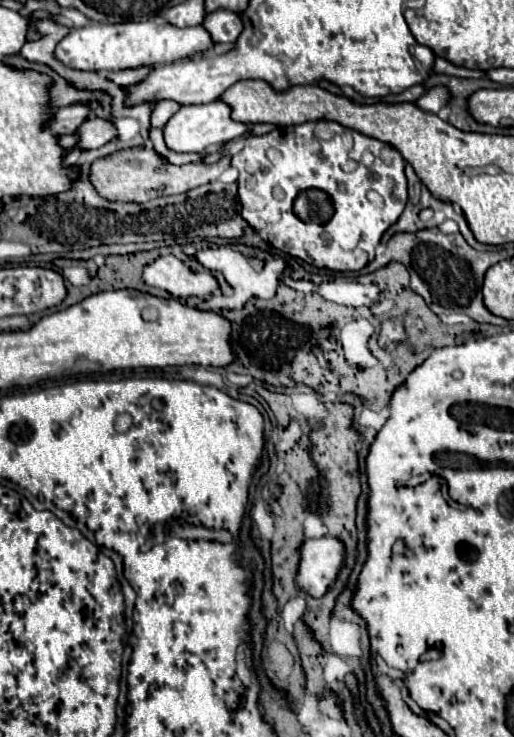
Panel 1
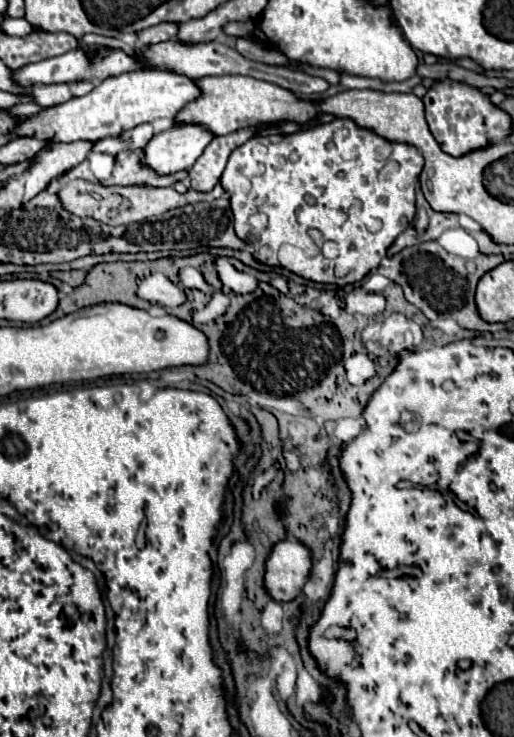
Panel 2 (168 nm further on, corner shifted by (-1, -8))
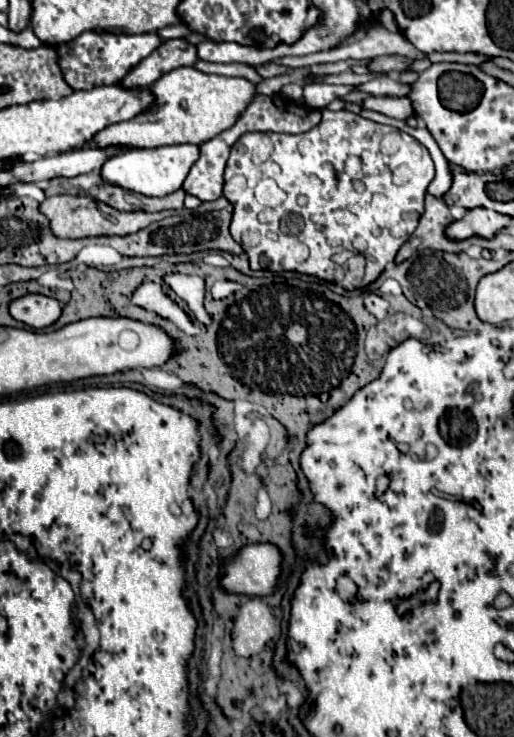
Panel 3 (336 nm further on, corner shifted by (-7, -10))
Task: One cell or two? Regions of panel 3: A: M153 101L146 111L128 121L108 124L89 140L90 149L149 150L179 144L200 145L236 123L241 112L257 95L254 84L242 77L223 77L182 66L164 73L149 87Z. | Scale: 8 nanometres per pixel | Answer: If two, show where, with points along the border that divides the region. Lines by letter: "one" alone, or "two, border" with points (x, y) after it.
A: one

